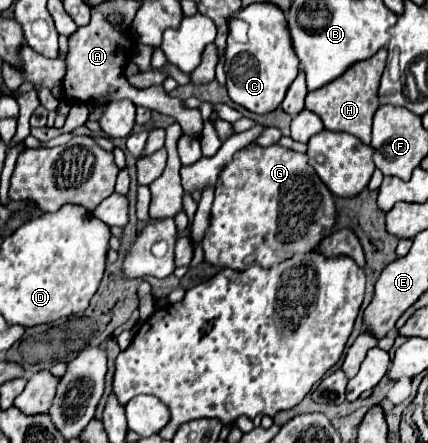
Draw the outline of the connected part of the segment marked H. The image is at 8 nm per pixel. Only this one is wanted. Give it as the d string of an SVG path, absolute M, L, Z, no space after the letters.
M383 47L369 61L363 61L361 65L353 65L353 69L349 69L349 73L343 73L337 81L331 81L329 85L307 93L305 109L319 115L325 129L351 133L361 143L369 145L369 141L371 141L371 121L373 121L375 111L381 107L377 91L379 91L381 73L385 69L385 61L387 61L387 49Z

